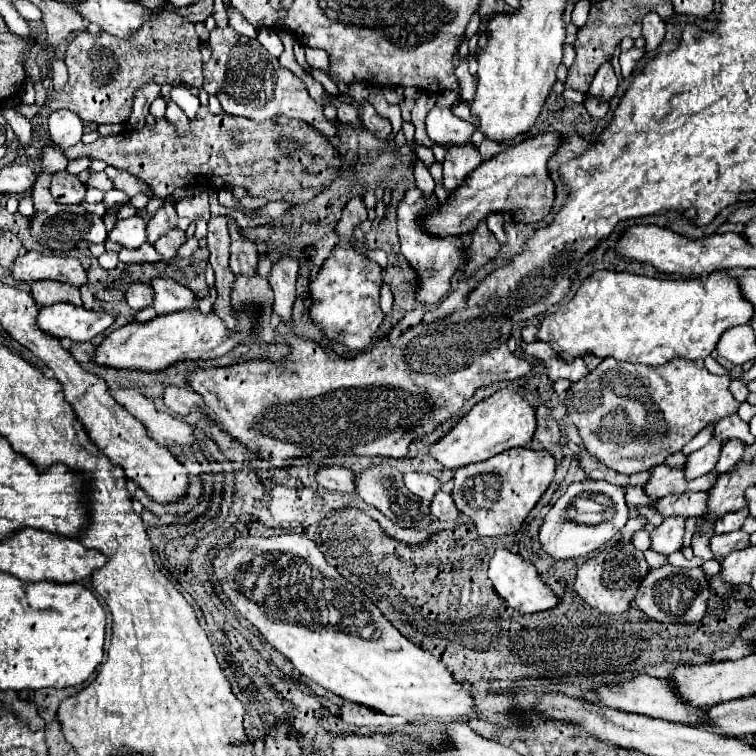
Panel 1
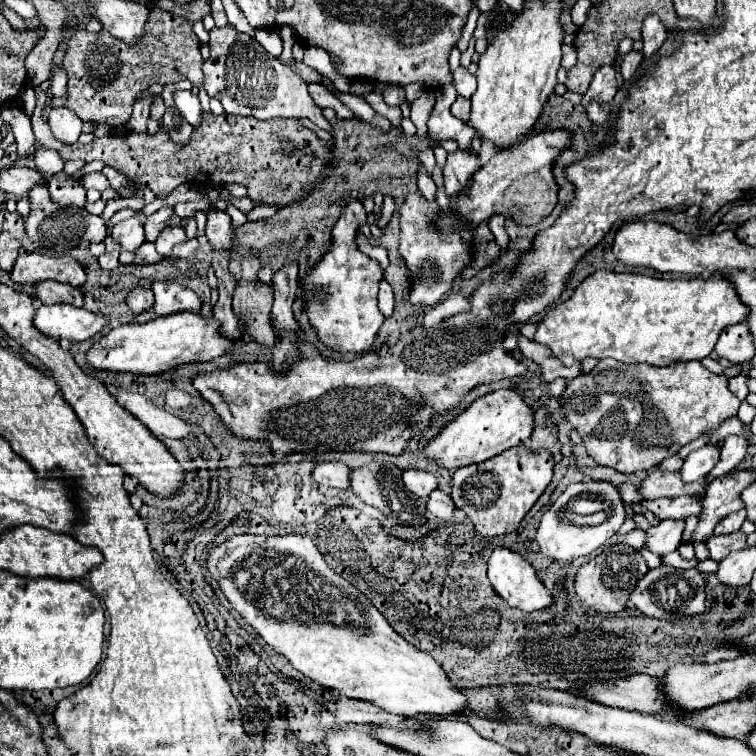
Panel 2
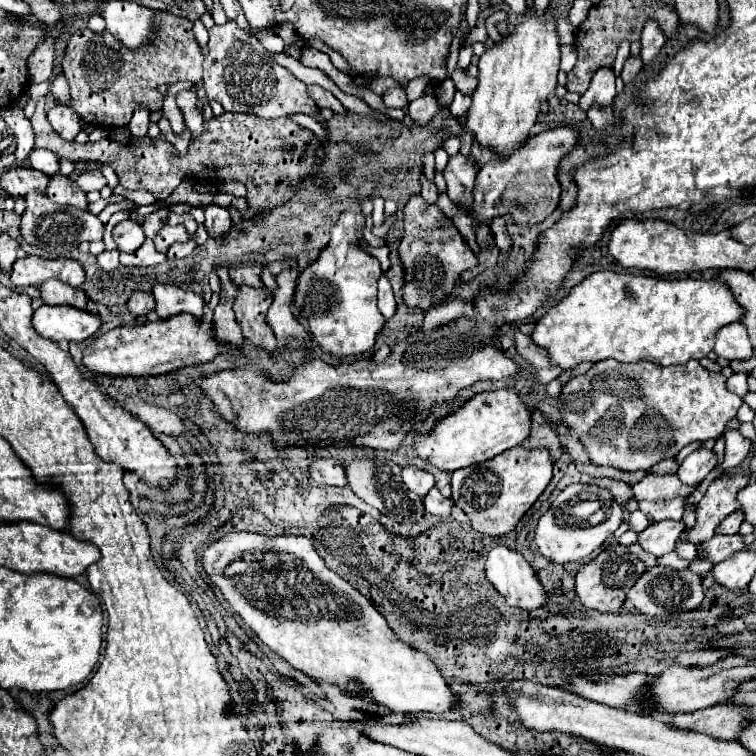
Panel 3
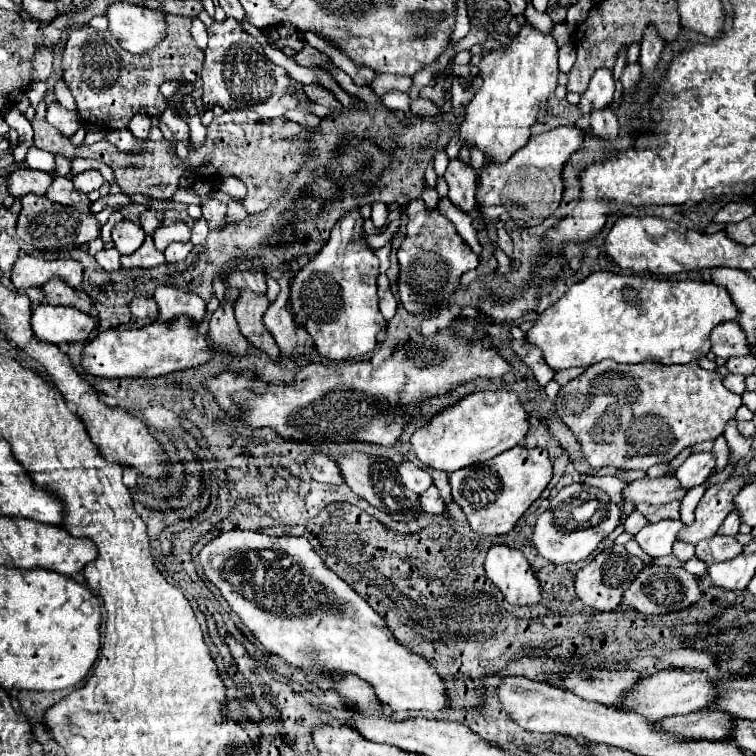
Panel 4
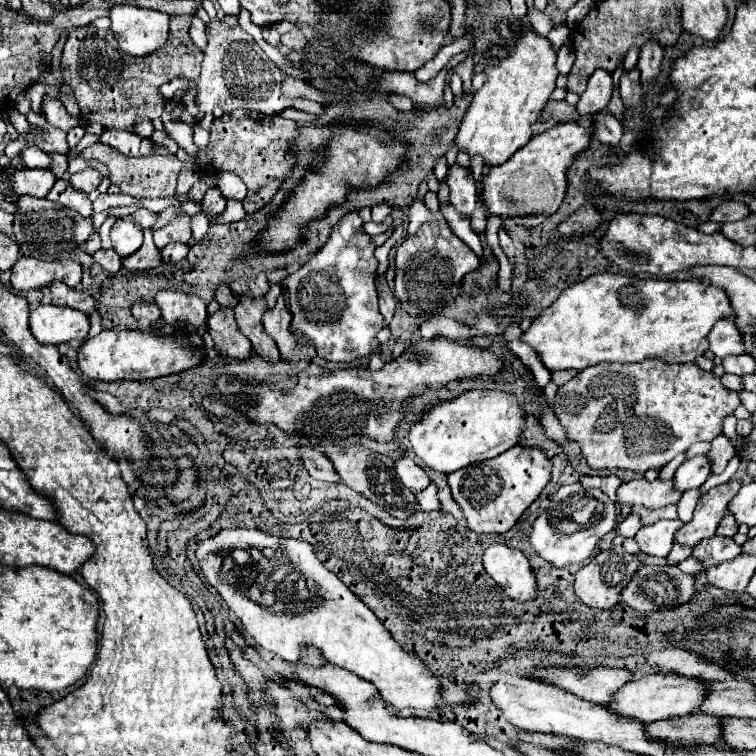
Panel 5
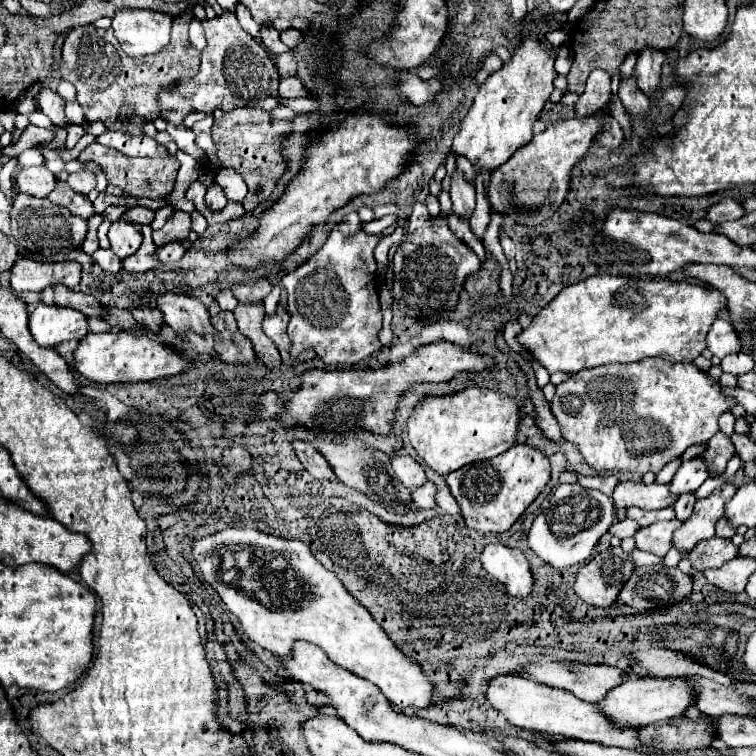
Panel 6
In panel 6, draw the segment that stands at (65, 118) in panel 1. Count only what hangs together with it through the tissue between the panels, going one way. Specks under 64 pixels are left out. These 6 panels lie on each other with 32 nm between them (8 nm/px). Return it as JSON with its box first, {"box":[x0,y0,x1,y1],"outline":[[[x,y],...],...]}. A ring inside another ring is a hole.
{"box":[38,84,72,128],"outline":[[[42,84],[42,90],[40,90],[40,96],[38,96],[38,104],[40,104],[40,110],[50,118],[50,122],[58,128],[68,128],[72,122],[66,118],[64,114],[64,100],[60,94],[52,92],[48,88],[48,84]]]}

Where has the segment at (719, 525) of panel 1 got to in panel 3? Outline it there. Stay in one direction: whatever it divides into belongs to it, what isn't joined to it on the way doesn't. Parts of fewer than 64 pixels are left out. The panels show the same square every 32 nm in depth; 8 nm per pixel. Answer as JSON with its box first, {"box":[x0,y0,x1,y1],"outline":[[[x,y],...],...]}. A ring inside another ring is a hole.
{"box":[716,510,744,534],"outline":[[[738,510],[720,522],[720,526],[716,528],[716,534],[736,534],[740,530],[742,522],[744,522],[744,512]]]}

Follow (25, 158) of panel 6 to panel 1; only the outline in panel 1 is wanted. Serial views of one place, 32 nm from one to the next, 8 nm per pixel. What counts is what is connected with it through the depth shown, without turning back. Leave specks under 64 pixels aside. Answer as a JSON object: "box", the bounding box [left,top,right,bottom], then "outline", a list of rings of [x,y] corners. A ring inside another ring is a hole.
{"box":[40,146,70,172],"outline":[[[48,146],[42,148],[42,156],[40,156],[40,164],[42,164],[42,168],[48,168],[50,172],[66,170],[68,162],[70,162],[70,160],[68,160],[60,150],[56,150],[56,148],[48,148]]]}

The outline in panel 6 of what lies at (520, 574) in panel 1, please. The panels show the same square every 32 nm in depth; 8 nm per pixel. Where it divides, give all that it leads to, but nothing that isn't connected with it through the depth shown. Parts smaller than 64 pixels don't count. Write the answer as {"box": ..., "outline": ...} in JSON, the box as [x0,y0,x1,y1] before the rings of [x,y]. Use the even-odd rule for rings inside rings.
{"box":[480,544,534,598],"outline":[[[488,544],[480,554],[484,570],[506,586],[506,592],[514,598],[526,598],[532,592],[534,578],[526,556],[518,548],[504,544]]]}

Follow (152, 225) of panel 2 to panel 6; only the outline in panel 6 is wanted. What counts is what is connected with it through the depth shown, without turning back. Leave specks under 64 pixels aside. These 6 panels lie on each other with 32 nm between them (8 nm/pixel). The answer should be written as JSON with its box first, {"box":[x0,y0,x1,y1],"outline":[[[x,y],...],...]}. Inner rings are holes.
{"box":[126,206,154,226],"outline":[[[134,206],[134,208],[130,208],[126,218],[130,218],[130,222],[134,222],[138,226],[146,226],[146,224],[152,224],[154,212],[148,208],[142,208],[142,206]]]}

